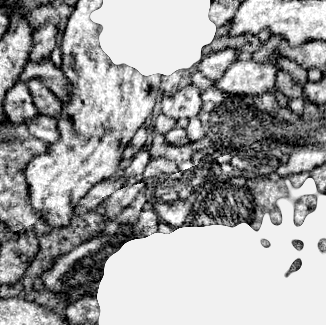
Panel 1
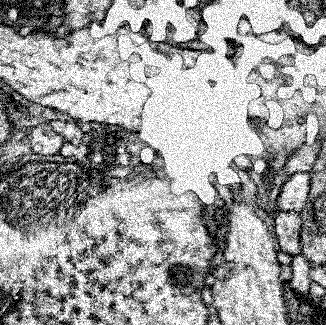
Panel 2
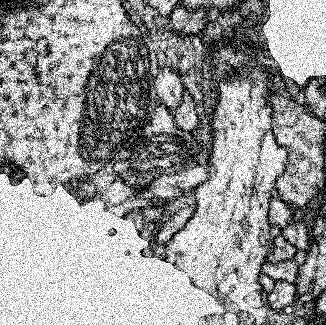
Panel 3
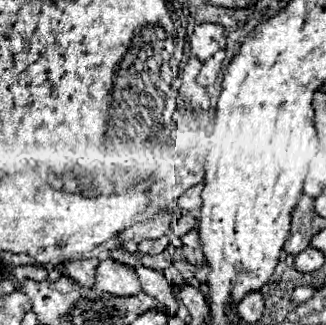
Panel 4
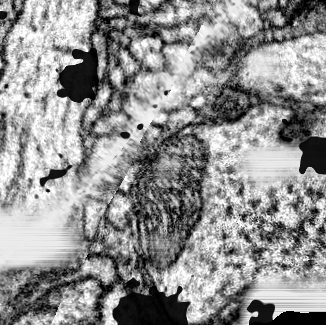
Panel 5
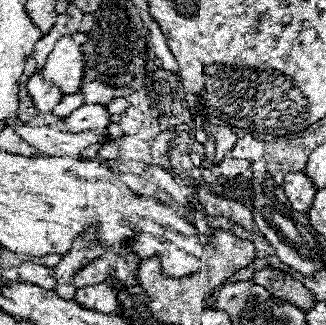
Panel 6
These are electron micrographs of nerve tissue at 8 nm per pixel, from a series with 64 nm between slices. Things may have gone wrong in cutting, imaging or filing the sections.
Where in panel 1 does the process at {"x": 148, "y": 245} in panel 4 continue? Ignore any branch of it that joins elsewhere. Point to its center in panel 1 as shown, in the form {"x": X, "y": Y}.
{"x": 185, "y": 101}

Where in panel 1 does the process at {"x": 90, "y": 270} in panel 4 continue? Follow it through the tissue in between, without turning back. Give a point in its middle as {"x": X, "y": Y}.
{"x": 283, "y": 81}

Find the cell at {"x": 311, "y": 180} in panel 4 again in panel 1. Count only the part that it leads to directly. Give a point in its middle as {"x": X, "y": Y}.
{"x": 43, "y": 127}

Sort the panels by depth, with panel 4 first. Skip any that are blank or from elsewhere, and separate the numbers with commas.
4, 2, 5, 3, 1, 6

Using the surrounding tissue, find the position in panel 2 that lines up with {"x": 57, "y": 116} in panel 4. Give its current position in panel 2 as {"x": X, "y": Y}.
{"x": 122, "y": 247}

